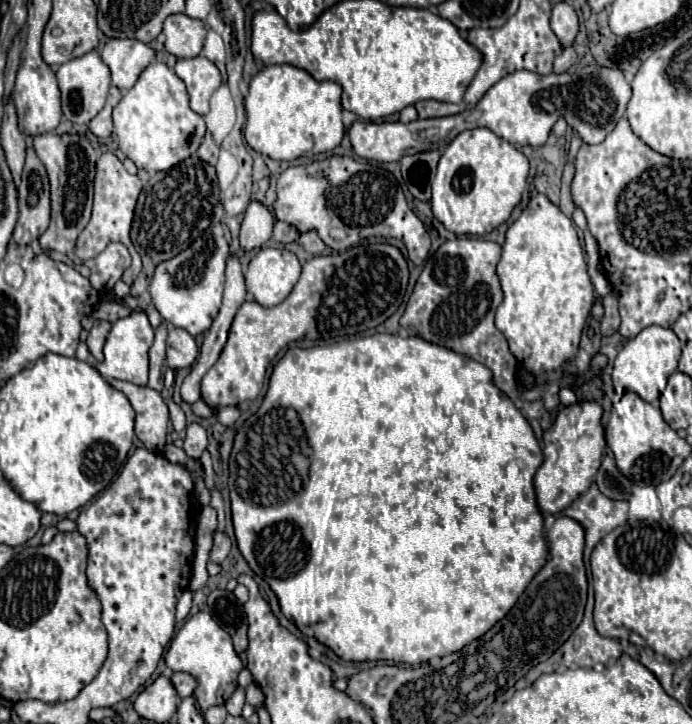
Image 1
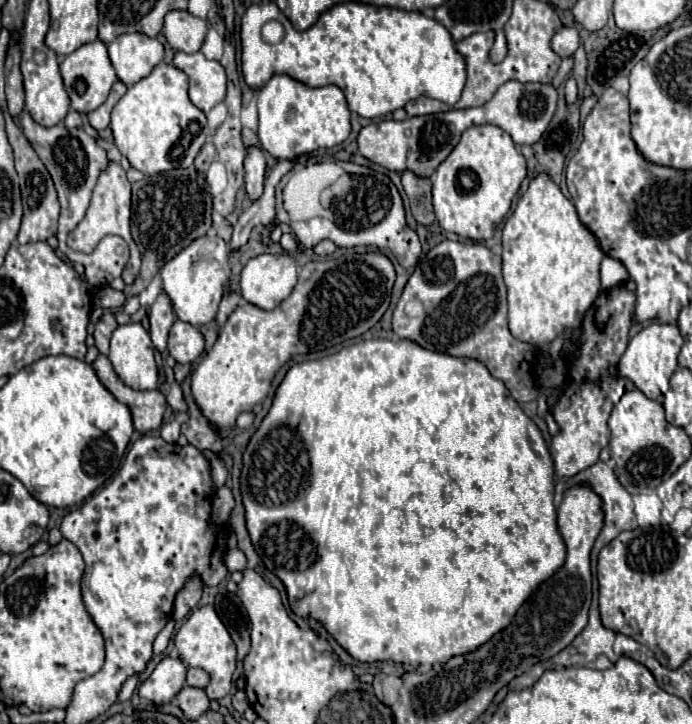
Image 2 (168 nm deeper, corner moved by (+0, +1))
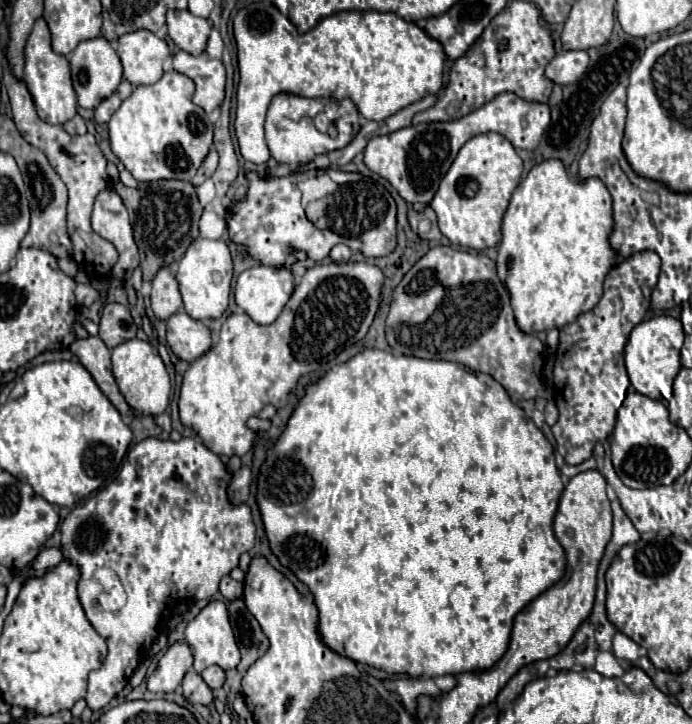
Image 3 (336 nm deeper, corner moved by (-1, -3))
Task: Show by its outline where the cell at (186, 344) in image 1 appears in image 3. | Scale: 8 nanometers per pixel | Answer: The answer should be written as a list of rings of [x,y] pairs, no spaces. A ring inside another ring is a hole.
[[[177,312],[167,320],[167,344],[185,362],[193,362],[211,348],[211,330],[191,320],[187,312]]]

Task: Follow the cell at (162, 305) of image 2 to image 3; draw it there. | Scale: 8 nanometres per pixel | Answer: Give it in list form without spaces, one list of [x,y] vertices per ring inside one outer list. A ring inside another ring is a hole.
[[[163,266],[153,278],[153,290],[151,290],[151,308],[155,312],[155,318],[167,320],[175,312],[179,312],[181,306],[183,300],[175,274],[169,270],[169,266]]]

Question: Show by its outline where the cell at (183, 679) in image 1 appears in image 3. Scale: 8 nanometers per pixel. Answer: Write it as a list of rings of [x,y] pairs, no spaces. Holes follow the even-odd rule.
[[[219,666],[205,668],[205,670],[201,672],[201,676],[203,676],[203,680],[207,682],[209,688],[221,688],[223,682],[225,682],[225,670],[219,668]]]

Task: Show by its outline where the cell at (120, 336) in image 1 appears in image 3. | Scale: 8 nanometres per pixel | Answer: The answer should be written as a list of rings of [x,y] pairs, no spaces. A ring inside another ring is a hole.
[[[127,340],[111,350],[113,356],[113,376],[117,380],[117,386],[127,400],[127,404],[135,410],[137,416],[159,416],[169,406],[169,394],[171,394],[171,380],[165,370],[165,364],[157,352],[155,346],[143,340]]]

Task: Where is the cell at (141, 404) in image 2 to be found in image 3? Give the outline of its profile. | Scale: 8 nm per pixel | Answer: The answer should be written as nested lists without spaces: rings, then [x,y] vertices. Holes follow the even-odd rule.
[[[87,336],[87,338],[75,338],[69,350],[79,358],[79,362],[89,370],[101,392],[111,400],[111,404],[121,412],[121,416],[133,416],[133,410],[127,406],[125,398],[121,396],[111,366],[107,360],[111,360],[109,348],[103,344],[99,336]]]

